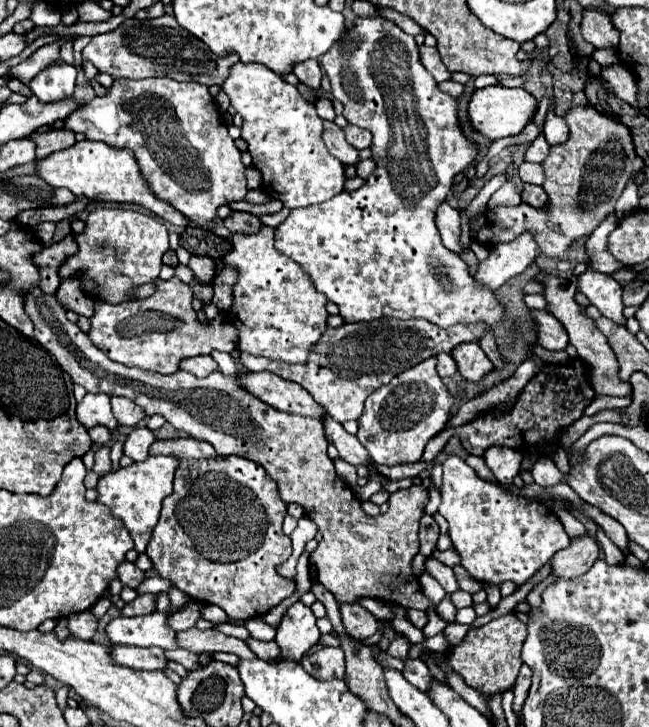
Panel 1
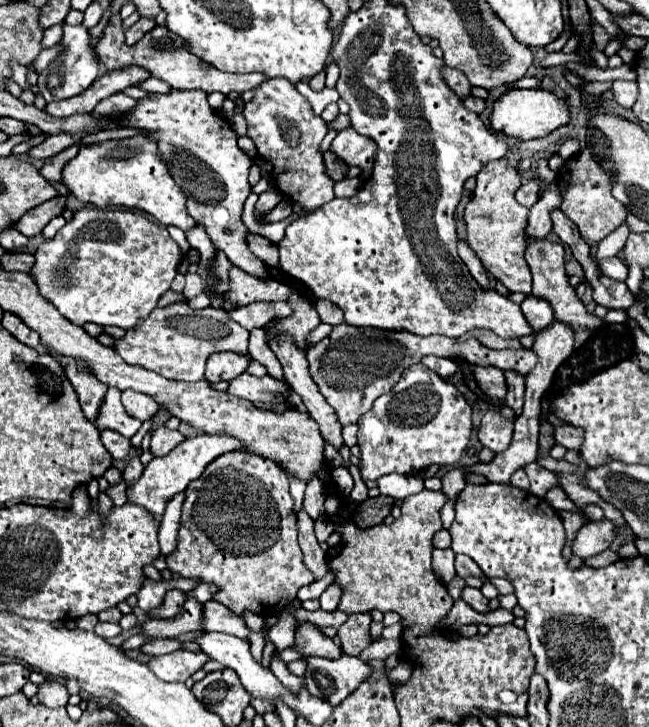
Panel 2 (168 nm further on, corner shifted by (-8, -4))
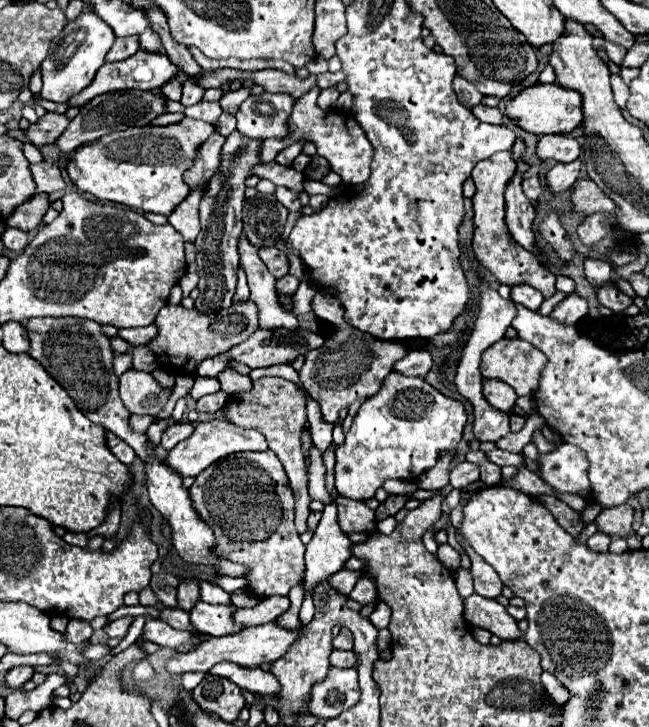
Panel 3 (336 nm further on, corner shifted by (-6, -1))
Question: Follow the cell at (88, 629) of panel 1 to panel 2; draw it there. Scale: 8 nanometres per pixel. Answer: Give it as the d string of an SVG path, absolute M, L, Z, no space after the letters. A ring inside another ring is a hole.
M97 623L95 625L95 633L99 635L99 637L103 637L103 639L109 639L109 637L115 637L115 635L119 635L121 633L121 627L119 627L119 623Z

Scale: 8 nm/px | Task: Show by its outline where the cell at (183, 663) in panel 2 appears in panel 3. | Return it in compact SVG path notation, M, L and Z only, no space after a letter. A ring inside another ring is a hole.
M277 622L271 624L261 624L259 628L247 628L239 634L233 636L223 636L223 638L209 638L205 642L201 642L195 650L185 652L185 654L175 654L175 658L171 658L167 662L167 670L171 674L185 674L185 672L209 672L217 662L229 660L235 662L239 666L247 666L247 668L257 668L261 664L271 664L277 658L281 658L283 654L287 654L287 648L291 648L291 644L303 634L303 628L299 630L287 630L283 626L279 626Z

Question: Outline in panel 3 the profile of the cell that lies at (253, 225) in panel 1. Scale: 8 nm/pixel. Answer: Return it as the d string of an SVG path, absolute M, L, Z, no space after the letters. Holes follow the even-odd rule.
M261 248L259 256L275 278L283 278L289 272L289 258L279 248Z

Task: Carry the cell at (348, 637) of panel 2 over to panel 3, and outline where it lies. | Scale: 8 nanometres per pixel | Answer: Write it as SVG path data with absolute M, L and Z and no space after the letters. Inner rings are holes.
M341 628L339 636L333 638L333 648L335 650L353 650L353 634L347 628Z

